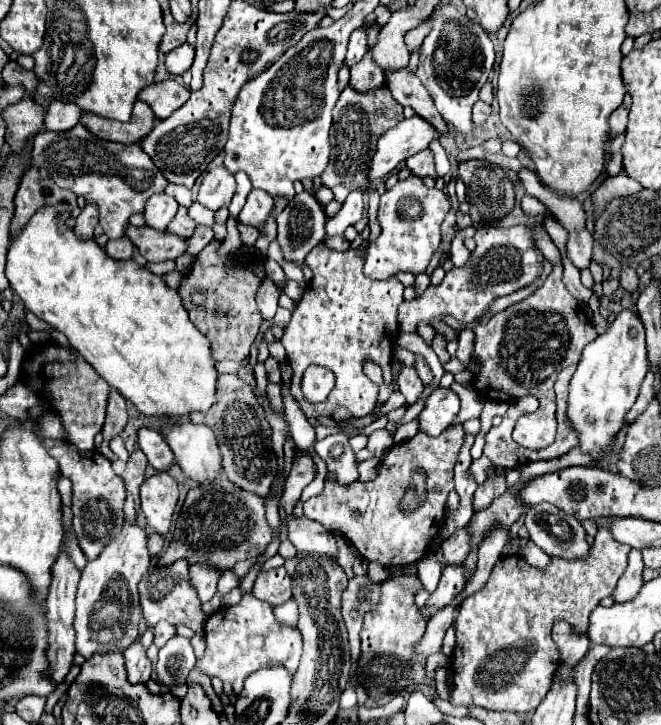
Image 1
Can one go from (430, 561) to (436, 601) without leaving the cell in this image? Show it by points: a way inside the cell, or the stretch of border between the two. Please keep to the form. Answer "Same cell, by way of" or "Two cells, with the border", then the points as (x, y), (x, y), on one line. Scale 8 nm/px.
Two cells, with the border (431, 593), (434, 592), (434, 590), (436, 590), (436, 588), (438, 587), (444, 564)

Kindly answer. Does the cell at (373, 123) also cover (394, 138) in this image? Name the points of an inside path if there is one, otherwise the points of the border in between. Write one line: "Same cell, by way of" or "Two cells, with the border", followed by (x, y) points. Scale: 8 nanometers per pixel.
Two cells, with the border (370, 170), (371, 157), (375, 154), (375, 147), (379, 137), (384, 132), (390, 130), (390, 128), (394, 128), (398, 122), (405, 118)

